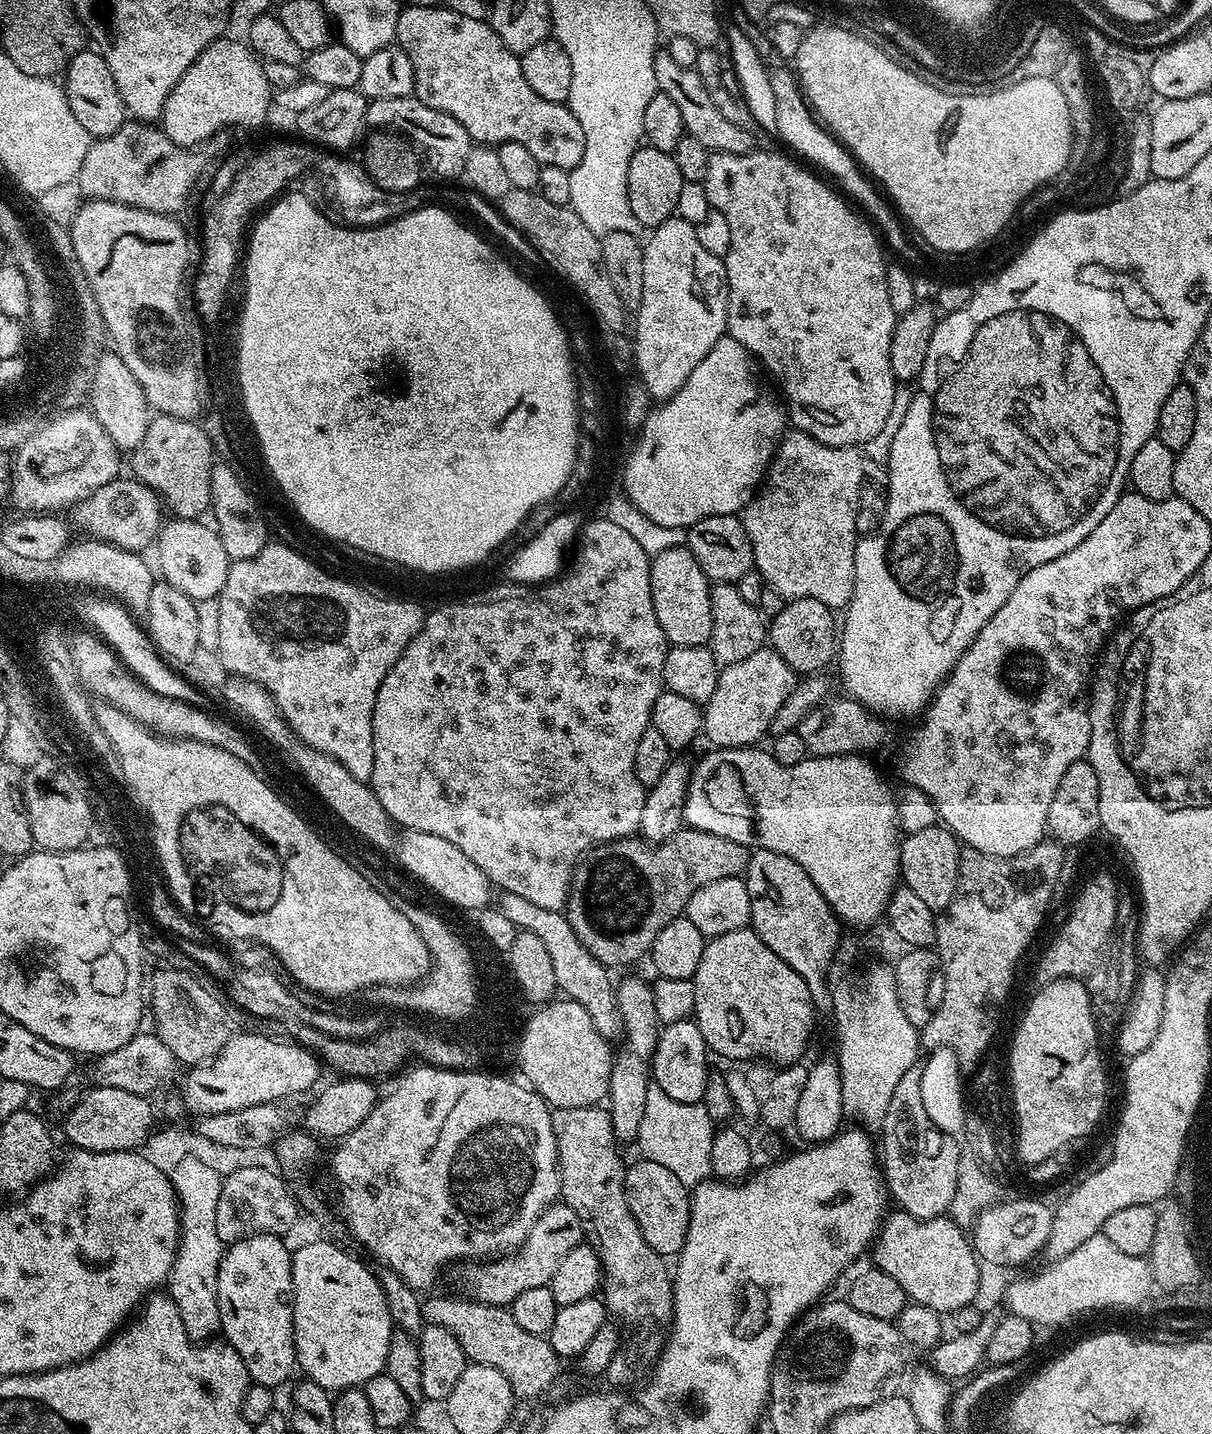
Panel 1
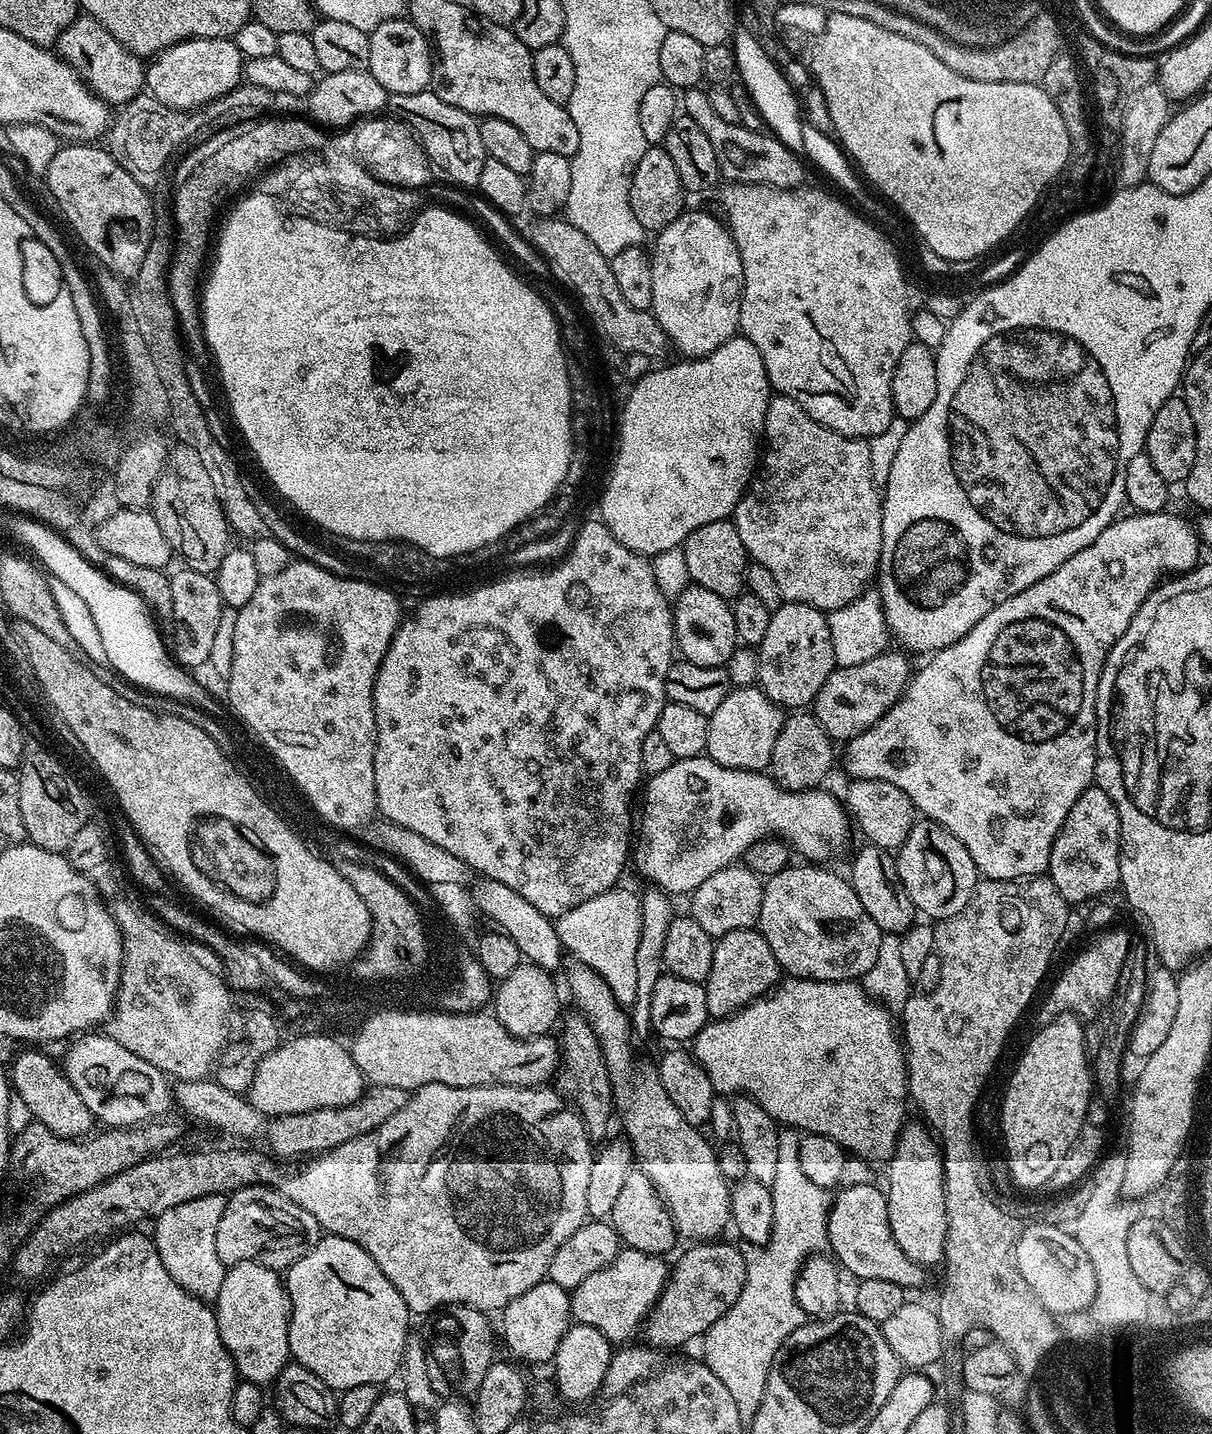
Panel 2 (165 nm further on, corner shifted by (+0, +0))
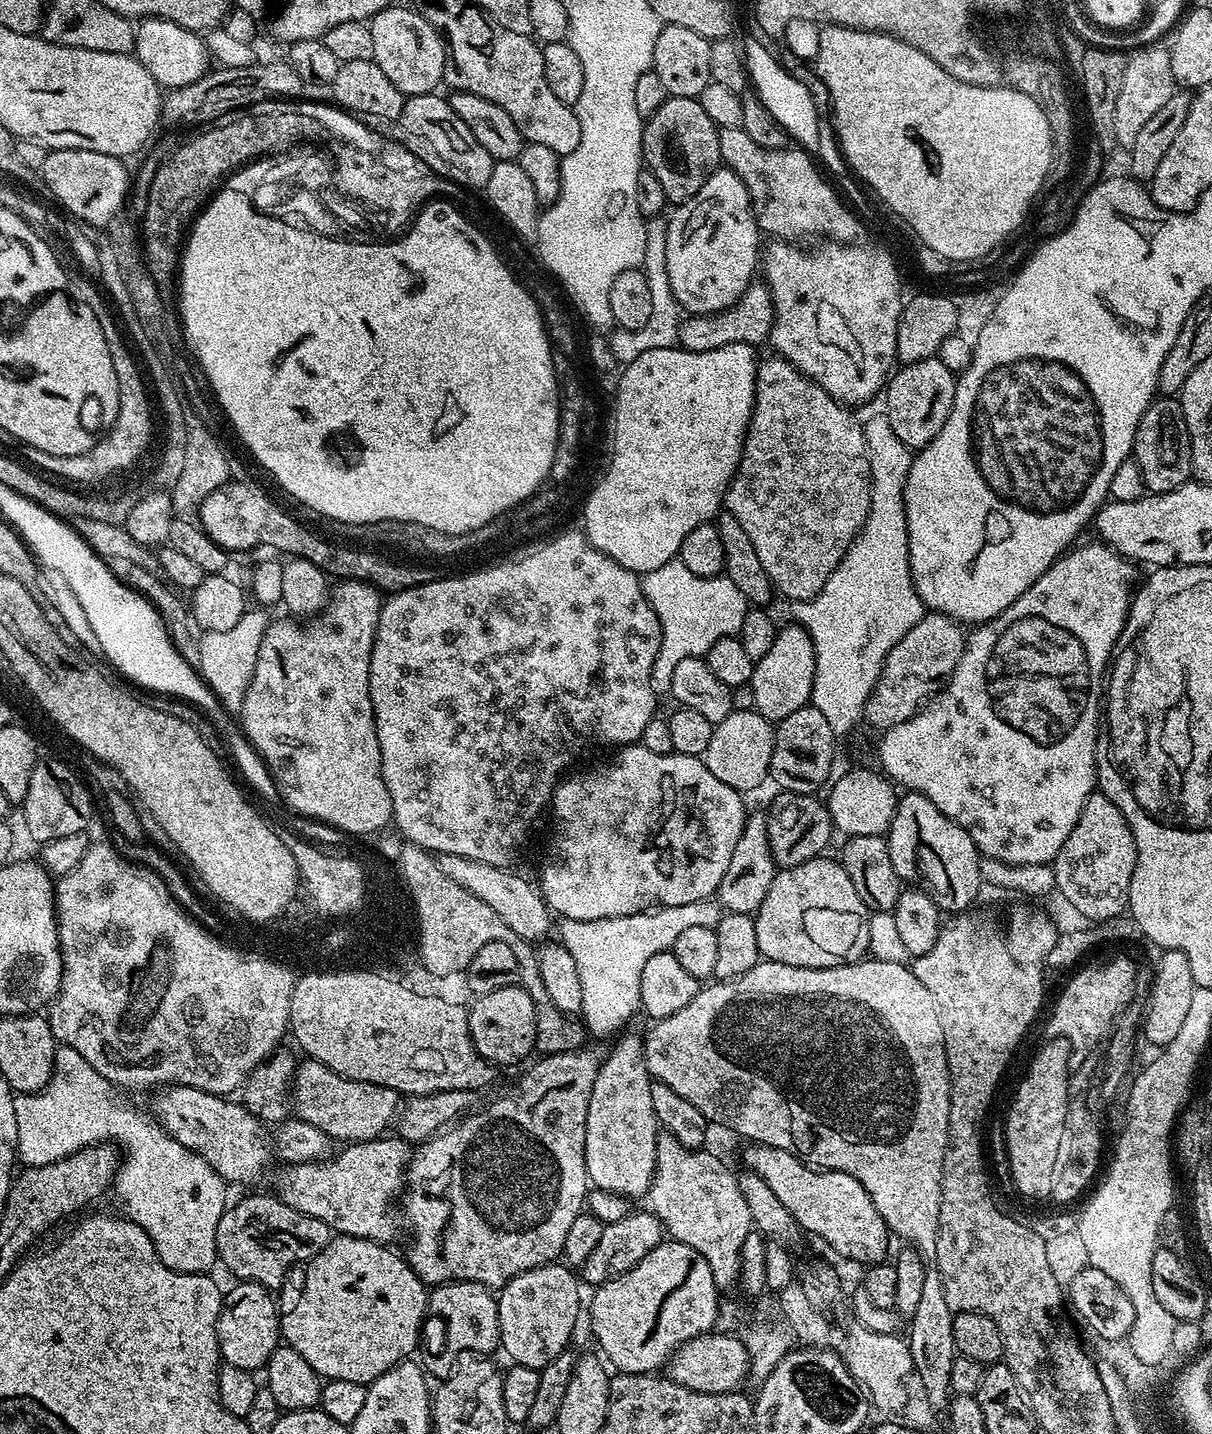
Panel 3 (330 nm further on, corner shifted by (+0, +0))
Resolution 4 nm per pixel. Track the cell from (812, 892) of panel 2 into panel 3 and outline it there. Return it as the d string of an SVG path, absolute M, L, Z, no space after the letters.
M817 858L807 860L793 868L781 868L766 890L762 906L754 913L756 937L761 957L786 966L799 968L836 968L840 964L854 964L865 959L870 930L868 922L870 909L858 898L854 882L846 874L843 863Z

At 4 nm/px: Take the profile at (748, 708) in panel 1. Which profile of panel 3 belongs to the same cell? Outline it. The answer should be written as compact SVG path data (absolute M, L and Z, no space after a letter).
M733 710L721 724L715 725L710 738L710 746L706 746L702 757L705 766L718 778L718 782L726 782L735 792L748 794L751 788L759 786L763 780L769 779L768 767L772 757L772 747L774 746L774 724L773 721L767 720L755 710Z

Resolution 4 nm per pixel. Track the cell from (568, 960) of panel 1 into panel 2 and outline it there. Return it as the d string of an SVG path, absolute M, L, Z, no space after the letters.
M575 958L569 959L568 969L567 964L563 969L564 980L568 983L568 992L572 995L572 1000L575 1007L581 1012L584 1017L590 1022L590 1026L594 1030L594 1034L598 1038L600 1043L600 1049L602 1050L602 1058L606 1062L606 1070L608 1075L612 1077L612 1099L617 1105L624 1104L624 1128L628 1133L626 1133L626 1139L632 1146L632 1154L635 1163L638 1165L640 1171L644 1172L648 1176L649 1180L653 1183L653 1186L657 1188L660 1192L661 1198L667 1205L669 1214L672 1215L673 1222L676 1224L677 1233L681 1237L689 1236L689 1241L692 1242L708 1242L716 1236L725 1227L726 1229L730 1224L730 1217L732 1214L732 1198L730 1195L730 1184L729 1181L725 1180L722 1173L720 1173L720 1164L717 1160L717 1149L715 1147L708 1145L708 1140L703 1136L701 1129L697 1125L689 1122L688 1119L682 1114L682 1110L678 1110L678 1106L674 1106L674 1102L670 1102L670 1094L666 1094L666 1086L662 1086L662 1078L660 1077L659 1071L655 1067L652 1068L648 1064L636 1064L636 1052L632 1049L632 1040L634 1041L634 1033L632 1028L632 1023L629 1020L629 1013L625 1011L622 1005L614 998L614 994L610 990L610 986L606 986L606 982L597 972L593 970L590 966L586 966L581 960Z

